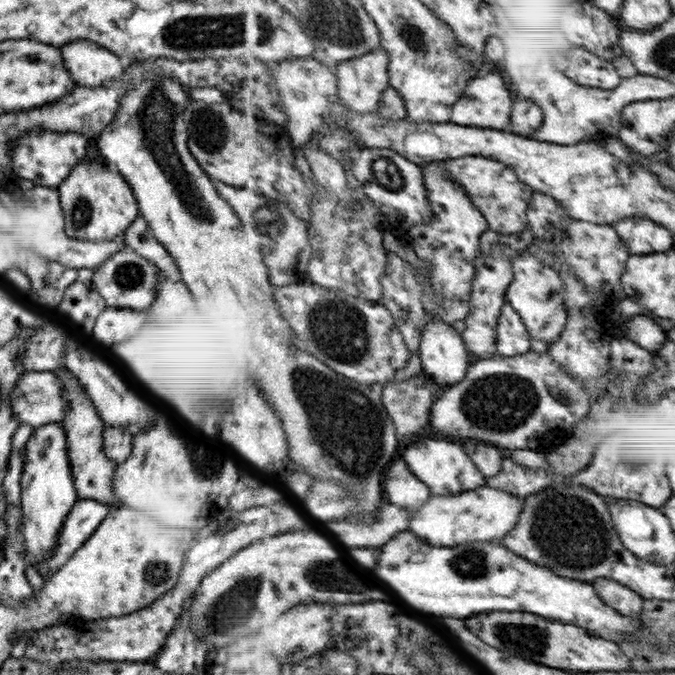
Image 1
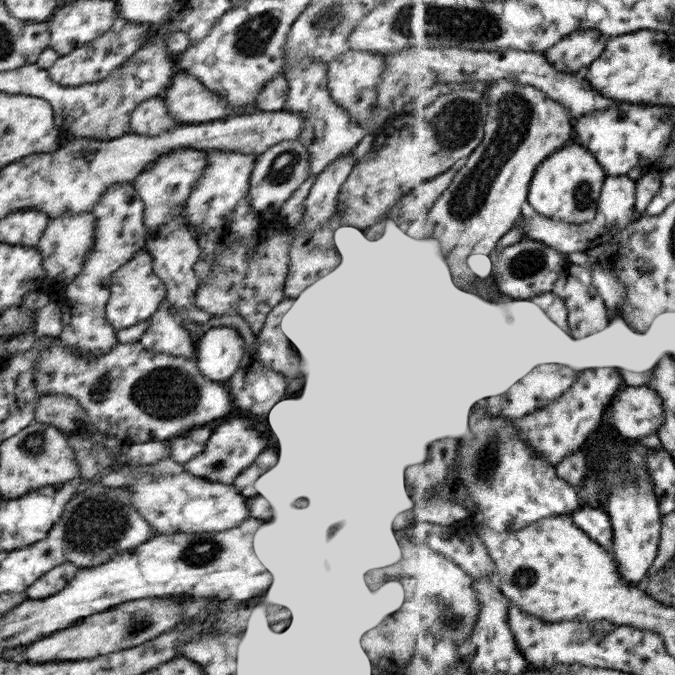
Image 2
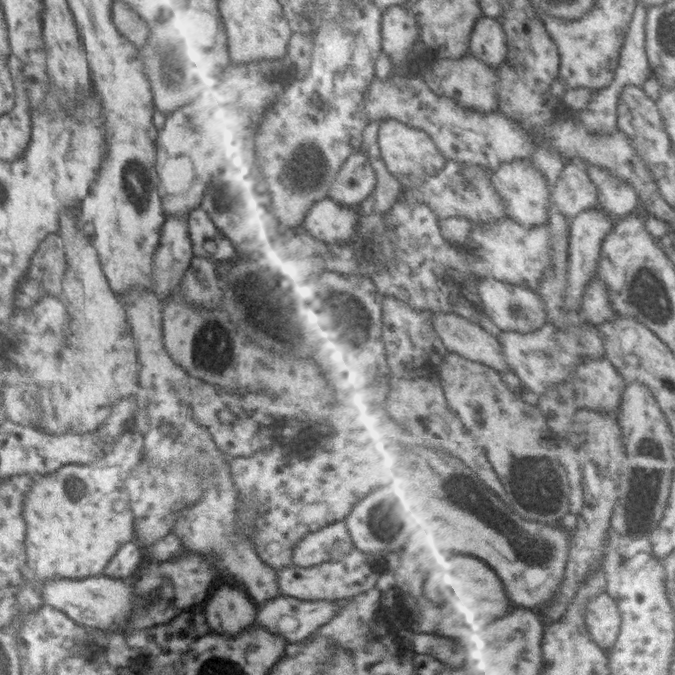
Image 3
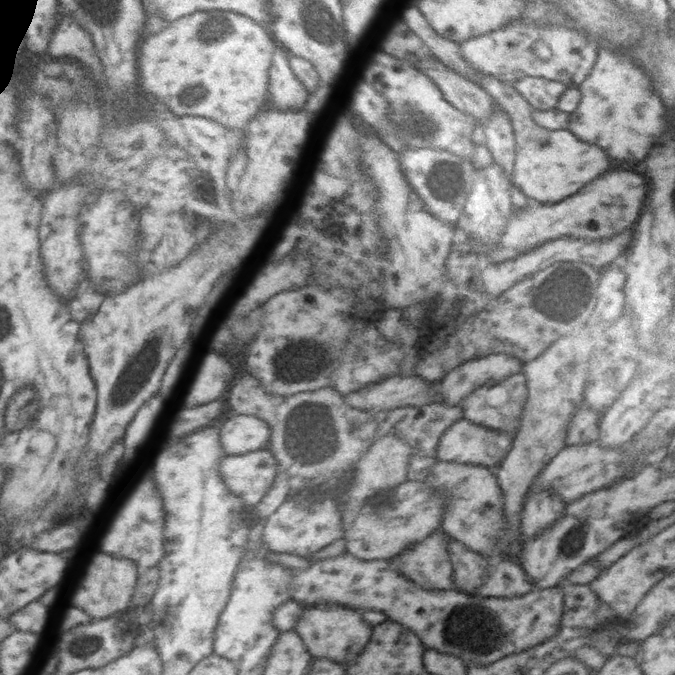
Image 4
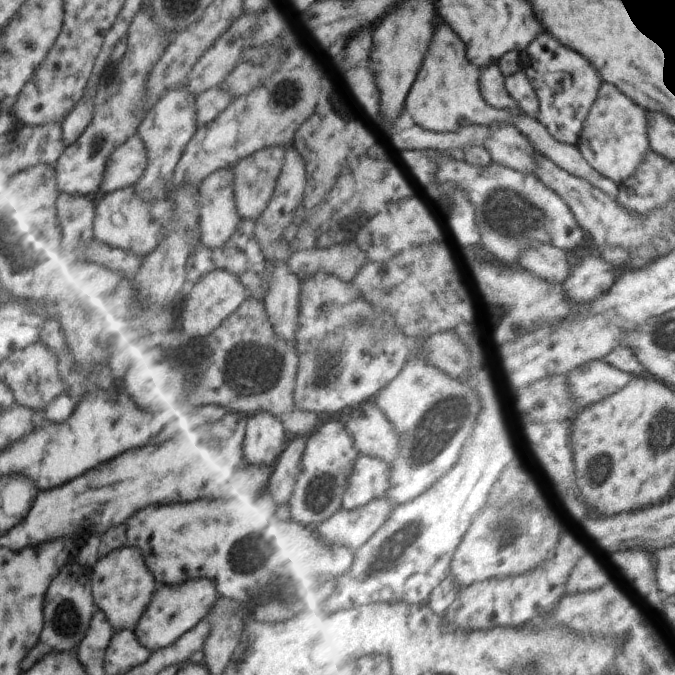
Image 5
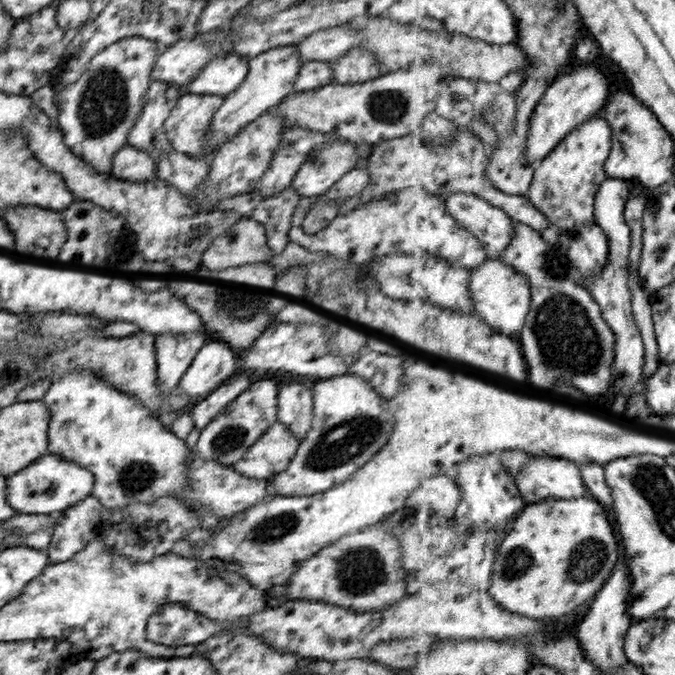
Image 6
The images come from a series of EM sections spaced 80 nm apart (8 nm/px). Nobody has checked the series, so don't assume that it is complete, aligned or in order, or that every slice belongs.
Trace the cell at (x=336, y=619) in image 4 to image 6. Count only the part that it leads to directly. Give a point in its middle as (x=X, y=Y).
(x=37, y=235)

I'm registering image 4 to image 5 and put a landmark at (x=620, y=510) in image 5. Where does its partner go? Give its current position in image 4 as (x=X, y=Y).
(x=143, y=83)

